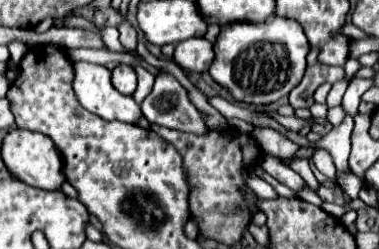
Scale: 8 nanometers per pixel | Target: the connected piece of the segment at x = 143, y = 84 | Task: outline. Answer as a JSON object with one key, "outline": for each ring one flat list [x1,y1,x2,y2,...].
{"outline":[[136,65,134,69,136,69,136,75,138,75,138,89,136,89,136,93,132,97,136,99,136,103,142,103,144,97,152,91,154,75,146,67,142,67,142,65]]}

